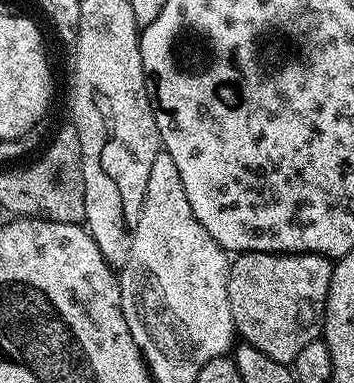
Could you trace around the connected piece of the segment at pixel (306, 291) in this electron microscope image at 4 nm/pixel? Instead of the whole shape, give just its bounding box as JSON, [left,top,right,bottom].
[228,252,333,365]

